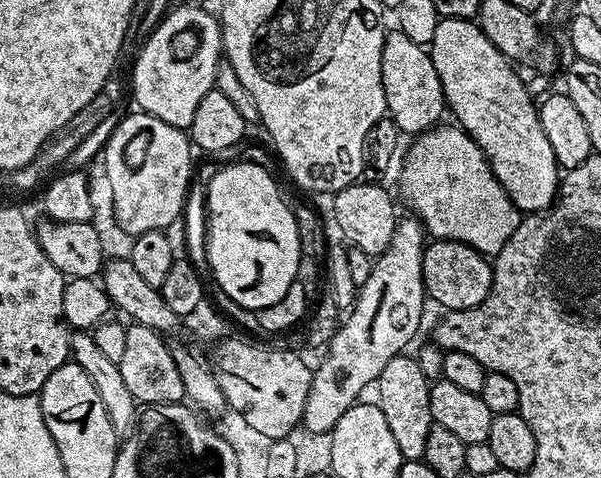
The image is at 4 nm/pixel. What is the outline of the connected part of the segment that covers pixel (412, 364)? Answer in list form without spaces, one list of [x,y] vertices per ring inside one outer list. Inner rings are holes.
[[[406,352],[384,364],[384,372],[380,372],[376,383],[376,404],[388,420],[388,429],[396,439],[396,448],[400,448],[403,459],[408,462],[424,459],[424,444],[428,444],[428,432],[435,426],[430,399],[431,385],[431,379],[421,371],[416,358]]]

